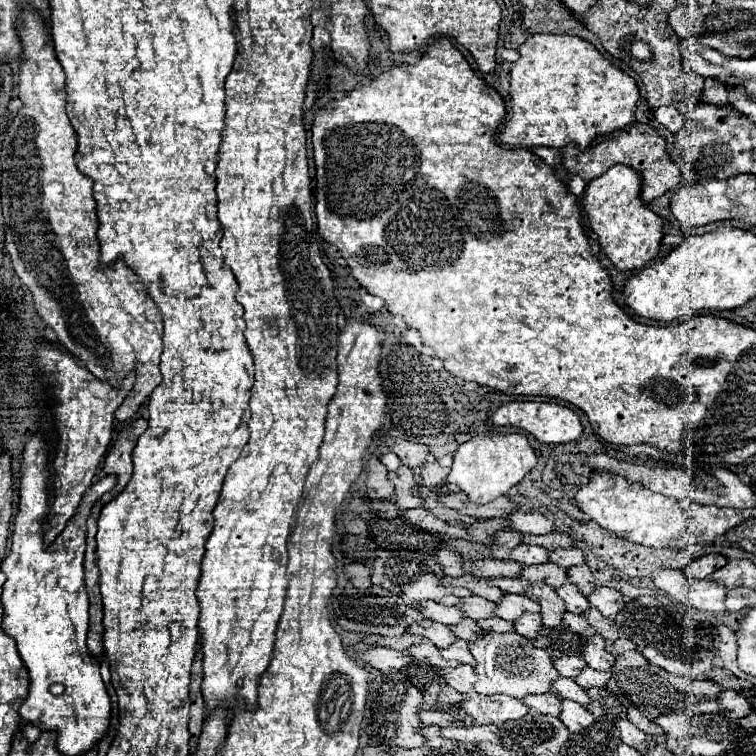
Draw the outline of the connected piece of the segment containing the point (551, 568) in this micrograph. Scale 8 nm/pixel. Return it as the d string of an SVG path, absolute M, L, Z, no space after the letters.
M542 563L542 565L530 565L530 567L524 567L520 571L520 579L526 579L530 583L534 581L542 581L550 587L560 587L562 583L566 583L566 571L564 569L558 569L556 565L552 563Z

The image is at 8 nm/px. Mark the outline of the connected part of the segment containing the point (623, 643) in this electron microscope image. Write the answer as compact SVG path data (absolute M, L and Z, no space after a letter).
M616 639L614 643L606 641L606 651L612 655L620 655L622 651L628 651L628 649L634 649L634 643L630 639Z

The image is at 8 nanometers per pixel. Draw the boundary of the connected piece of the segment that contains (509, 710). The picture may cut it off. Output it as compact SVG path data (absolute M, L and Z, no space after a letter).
M474 695L470 699L462 697L458 707L462 707L462 711L470 715L478 725L502 725L508 719L520 719L528 713L528 707L508 695Z

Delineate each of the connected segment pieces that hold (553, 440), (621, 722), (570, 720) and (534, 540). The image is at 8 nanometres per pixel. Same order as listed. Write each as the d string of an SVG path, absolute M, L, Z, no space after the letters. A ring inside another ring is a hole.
M514 401L514 403L506 403L506 405L502 405L500 409L494 411L492 423L496 427L524 429L534 439L538 439L540 443L548 443L548 445L570 443L570 441L576 441L582 435L580 417L570 407L564 407L564 405L558 405L558 403L544 403L544 401Z
M616 719L614 721L616 729L620 731L620 741L626 743L628 747L634 747L638 751L646 749L646 733L640 731L636 725L632 725L628 719Z
M562 699L562 705L560 705L560 721L572 731L580 731L584 727L590 727L594 723L594 717L586 711L586 707L574 703L574 701L568 701L568 699Z
M548 533L548 535L522 535L522 541L526 545L538 545L538 547L544 547L548 551L554 551L554 549L566 549L566 547L572 547L574 539L566 533Z

